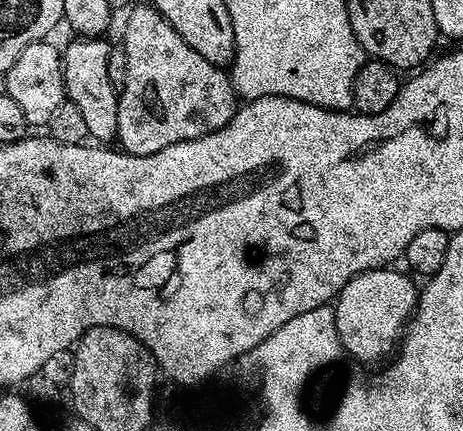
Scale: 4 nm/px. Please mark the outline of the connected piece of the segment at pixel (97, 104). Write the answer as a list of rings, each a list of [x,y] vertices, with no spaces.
[[[84,35],[72,39],[68,46],[63,46],[64,92],[67,100],[73,101],[82,111],[89,138],[96,143],[112,143],[117,140],[118,131],[118,87],[110,83],[108,70],[109,42],[104,42],[96,35]]]

